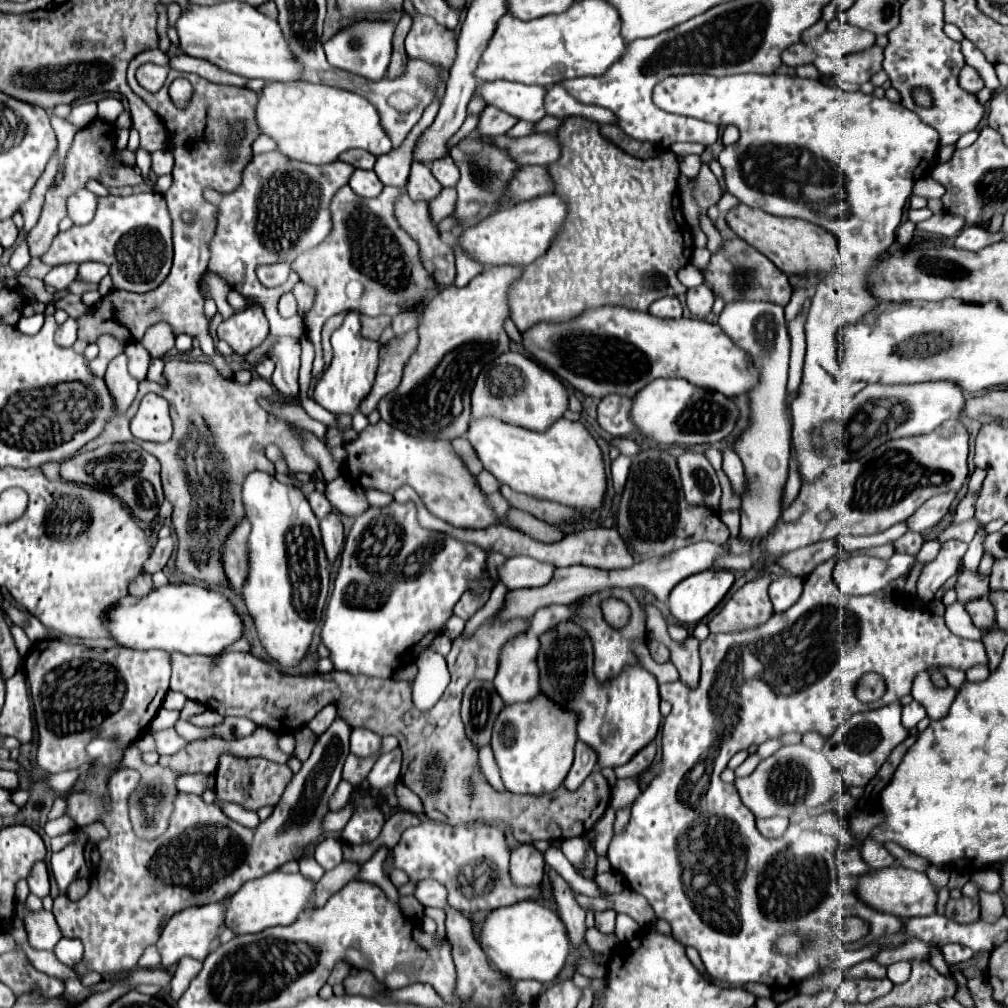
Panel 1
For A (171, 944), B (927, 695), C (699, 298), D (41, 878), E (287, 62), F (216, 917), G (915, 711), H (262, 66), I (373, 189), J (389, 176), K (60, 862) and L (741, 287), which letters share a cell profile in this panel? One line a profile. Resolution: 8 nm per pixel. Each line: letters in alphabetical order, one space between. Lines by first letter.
A F
B
C
D
E H
G
I
J
K
L

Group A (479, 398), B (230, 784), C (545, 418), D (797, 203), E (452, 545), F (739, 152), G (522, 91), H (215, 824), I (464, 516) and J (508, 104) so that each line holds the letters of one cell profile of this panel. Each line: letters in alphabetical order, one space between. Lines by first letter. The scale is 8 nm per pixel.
A C
B
D F
E
G J
H
I

